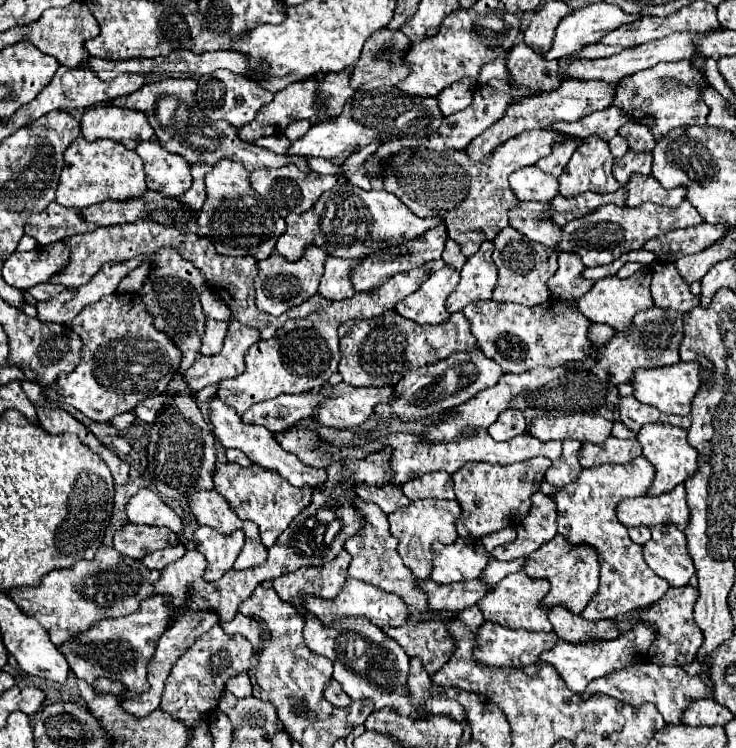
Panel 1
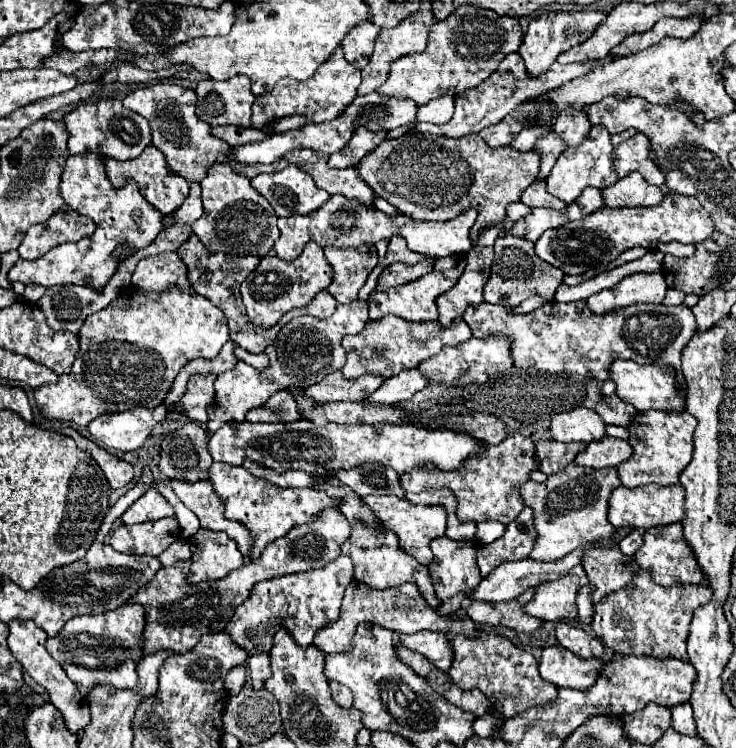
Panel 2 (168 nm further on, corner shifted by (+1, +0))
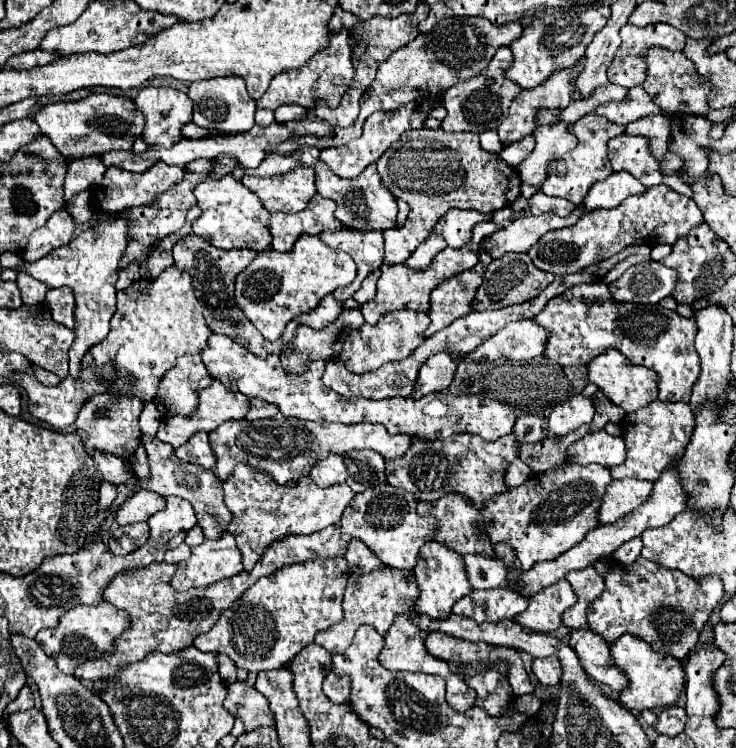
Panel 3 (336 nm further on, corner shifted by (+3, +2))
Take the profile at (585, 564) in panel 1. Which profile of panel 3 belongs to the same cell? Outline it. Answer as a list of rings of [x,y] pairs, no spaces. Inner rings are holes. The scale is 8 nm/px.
[[[562,578],[556,584],[544,588],[544,592],[530,596],[528,608],[522,614],[518,614],[514,622],[532,632],[550,634],[562,626],[562,614],[574,604],[576,594],[572,592],[570,582]]]

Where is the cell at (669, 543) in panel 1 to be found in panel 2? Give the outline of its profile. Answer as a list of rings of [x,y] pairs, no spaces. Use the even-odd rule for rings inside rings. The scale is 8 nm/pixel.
[[[674,522],[668,526],[656,526],[644,532],[644,544],[636,552],[634,560],[638,562],[640,568],[648,570],[654,580],[662,586],[670,586],[672,582],[692,582],[692,584],[702,584],[706,576],[702,576],[702,568],[698,568],[698,562],[694,560],[692,548],[686,544],[686,538],[682,534],[682,524]]]

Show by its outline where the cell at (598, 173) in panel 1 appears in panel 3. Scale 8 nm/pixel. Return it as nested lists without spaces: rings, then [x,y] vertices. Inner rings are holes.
[[[586,114],[584,118],[580,118],[574,126],[572,132],[578,138],[578,146],[570,152],[566,152],[562,158],[552,160],[550,164],[550,174],[546,178],[546,182],[542,184],[544,194],[548,196],[558,196],[558,198],[566,198],[572,204],[582,204],[586,192],[590,190],[592,184],[606,180],[612,174],[610,168],[610,160],[608,160],[608,152],[606,152],[606,144],[610,138],[618,136],[624,132],[622,126],[616,126],[612,122],[606,122],[606,118],[596,116],[596,114]]]

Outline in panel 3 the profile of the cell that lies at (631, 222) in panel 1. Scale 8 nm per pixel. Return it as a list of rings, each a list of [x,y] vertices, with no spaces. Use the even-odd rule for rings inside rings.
[[[658,184],[648,188],[642,196],[626,198],[616,208],[586,212],[584,218],[580,218],[580,222],[574,226],[550,230],[536,242],[536,246],[528,250],[528,254],[544,272],[554,272],[558,276],[576,274],[578,270],[602,262],[632,244],[646,244],[650,248],[656,244],[674,244],[702,222],[704,214],[692,198],[678,194],[666,184]]]

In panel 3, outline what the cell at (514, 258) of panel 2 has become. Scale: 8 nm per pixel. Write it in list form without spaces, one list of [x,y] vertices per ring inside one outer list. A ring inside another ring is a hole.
[[[508,252],[502,258],[492,260],[492,264],[488,266],[488,270],[484,274],[484,284],[478,288],[476,298],[472,300],[472,308],[474,310],[498,310],[498,308],[506,308],[510,304],[520,304],[520,302],[532,300],[552,280],[554,280],[554,274],[538,270],[526,252]]]

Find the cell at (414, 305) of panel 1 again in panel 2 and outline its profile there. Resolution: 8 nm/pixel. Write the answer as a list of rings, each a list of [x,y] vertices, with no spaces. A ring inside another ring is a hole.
[[[454,254],[454,256],[446,256],[446,258],[440,258],[434,262],[434,268],[432,272],[428,272],[426,276],[410,282],[410,284],[402,284],[398,288],[390,288],[386,292],[372,292],[370,294],[370,304],[368,304],[368,312],[370,312],[370,320],[378,320],[386,314],[394,314],[394,316],[400,316],[404,320],[410,320],[410,322],[424,322],[424,320],[436,320],[438,318],[438,308],[436,308],[436,298],[440,294],[444,294],[446,290],[450,290],[458,278],[462,276],[464,272],[464,266],[466,266],[466,258],[460,256],[460,254]]]

